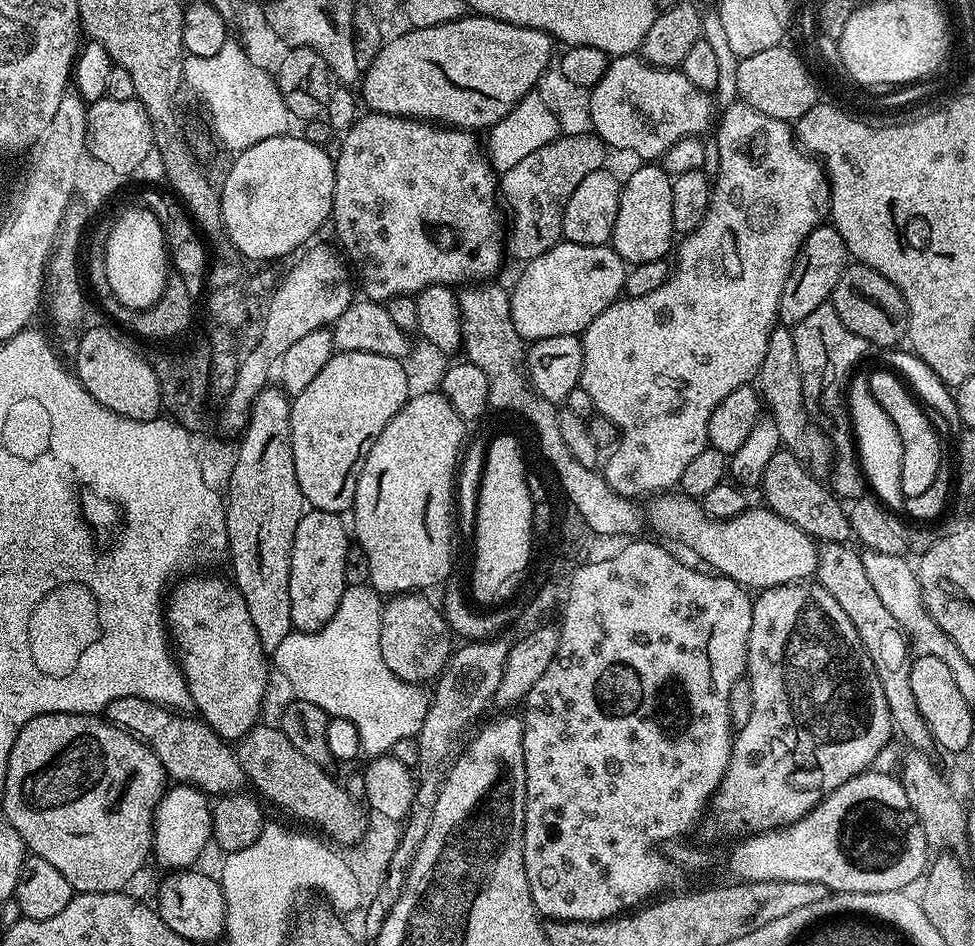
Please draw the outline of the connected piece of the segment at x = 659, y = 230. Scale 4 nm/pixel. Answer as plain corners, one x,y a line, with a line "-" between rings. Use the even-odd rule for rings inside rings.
659,163
644,164
623,181
618,202
618,222
614,222
610,247
624,259
625,265
662,260
673,251
672,236
676,227
672,182
673,177

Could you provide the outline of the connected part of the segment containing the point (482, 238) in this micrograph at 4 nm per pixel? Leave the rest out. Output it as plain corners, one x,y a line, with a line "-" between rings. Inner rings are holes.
369,111
361,115
353,128
343,133
340,153
335,153
336,181
334,182
334,198
332,199
331,223
336,223
336,236
344,247
343,255
350,261
354,269
355,279
365,297
377,302
393,300
395,296
415,296
417,292
426,290
435,284
464,286
469,282
484,282
500,268
500,255
506,252
506,228
500,225
498,204
498,176
494,171
485,149
476,141
477,133
463,128
449,128
436,122
414,120
411,116
391,116
381,112

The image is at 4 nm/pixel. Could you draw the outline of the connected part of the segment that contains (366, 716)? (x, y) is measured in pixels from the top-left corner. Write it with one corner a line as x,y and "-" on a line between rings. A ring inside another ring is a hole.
350,585
345,587
342,594
342,602
338,606
338,610
334,614
334,618
330,618
330,622
326,622
326,626
322,626
318,632
298,632
293,630
291,634
284,640
282,649
282,657
284,656
284,664
288,668
296,668
296,681
292,684
291,695
298,700
306,702
314,702
314,706
318,706
322,711
328,713
329,717
337,716
338,718
346,718
350,722
354,722
354,726
358,726
358,734
360,735
360,747
365,753
369,752
369,757
375,758
391,753
392,747
403,739
410,739
417,736
422,730
422,722
426,722
426,714
430,703
430,696
421,685
405,684
399,680
394,674
394,670
390,670
390,666
386,666
386,658
382,658
382,646
380,645
380,613
382,611
382,596
375,588
364,585

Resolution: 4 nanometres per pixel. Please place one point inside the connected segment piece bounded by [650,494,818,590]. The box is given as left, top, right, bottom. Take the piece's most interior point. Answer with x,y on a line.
758,549

